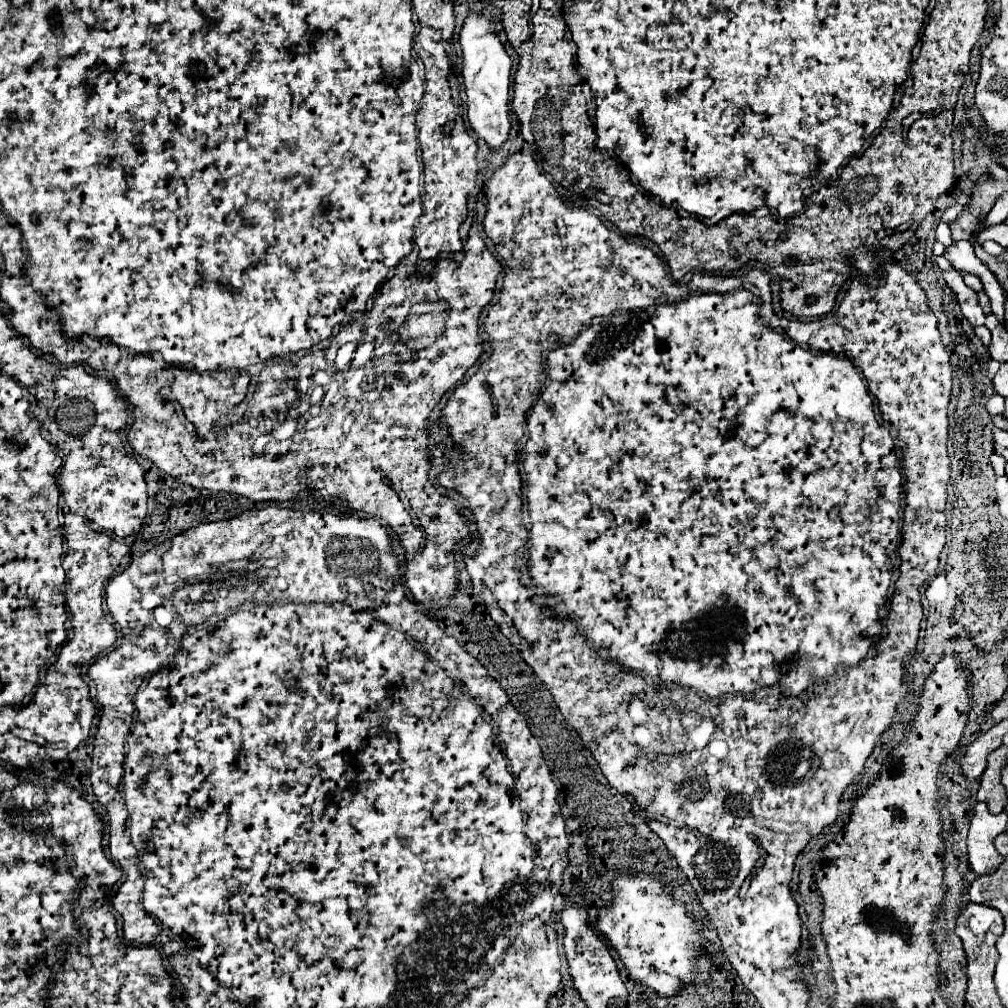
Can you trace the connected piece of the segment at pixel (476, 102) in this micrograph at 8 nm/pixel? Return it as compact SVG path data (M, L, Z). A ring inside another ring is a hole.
M469 11L461 29L459 45L463 51L463 81L467 91L467 119L477 137L485 139L491 149L499 149L509 135L509 89L511 89L511 67L513 61L505 51L499 35L495 31L493 19L485 17L481 11Z

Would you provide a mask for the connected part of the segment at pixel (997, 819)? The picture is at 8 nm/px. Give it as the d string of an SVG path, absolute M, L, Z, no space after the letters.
M985 803L975 805L975 815L971 819L967 847L969 847L969 865L977 875L995 873L1003 863L1003 857L995 851L995 837L1007 829L1007 813L991 815Z

